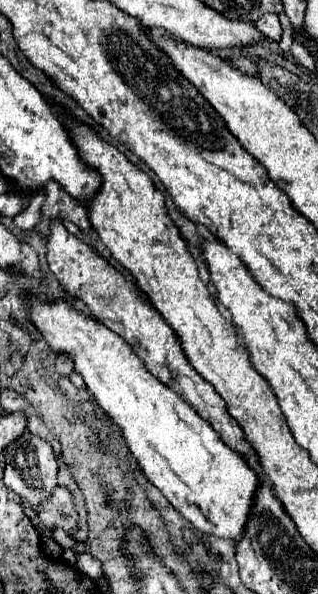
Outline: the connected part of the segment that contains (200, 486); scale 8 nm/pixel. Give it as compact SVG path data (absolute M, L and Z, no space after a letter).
M31 299L27 303L31 305L31 321L43 333L49 347L57 353L67 353L73 357L75 369L83 375L85 385L89 387L97 405L121 427L129 451L139 461L143 475L167 497L167 501L185 519L193 523L195 529L215 537L241 539L245 535L245 525L249 521L255 493L261 483L259 475L251 469L245 457L229 449L213 431L213 427L201 417L197 417L197 413L173 389L165 387L159 379L151 377L151 373L143 369L139 357L135 357L135 353L127 349L127 343L117 337L117 333L111 333L111 329L107 329L99 321L87 319L83 313L75 311L69 301L59 299L55 303L43 303Z

